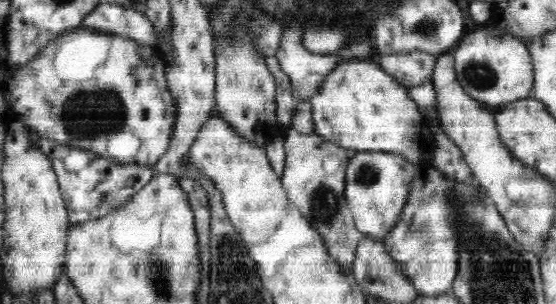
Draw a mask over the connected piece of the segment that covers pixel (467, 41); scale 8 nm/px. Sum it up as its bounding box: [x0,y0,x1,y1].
[452,29,533,108]

